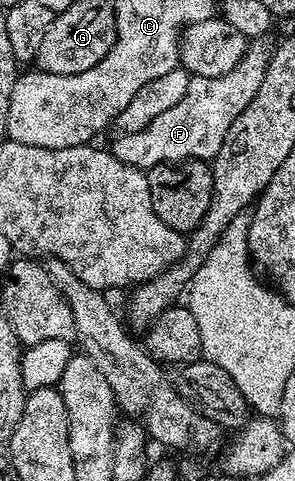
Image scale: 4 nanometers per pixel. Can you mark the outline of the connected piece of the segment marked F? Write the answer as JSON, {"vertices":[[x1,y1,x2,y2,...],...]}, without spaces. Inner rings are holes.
{"vertices":[[257,41,252,44,254,47,246,46,233,71,226,75,192,76,187,93,183,93,179,105,171,105,167,113,159,113,159,117,155,117,147,129,139,129,139,133,116,136,117,140,111,144,115,158,142,169,176,165,191,159,212,161,219,153,231,125,235,125,239,113,251,105,251,97,255,97,255,93,259,93,259,85,263,85,263,73,270,56,263,44]]}

